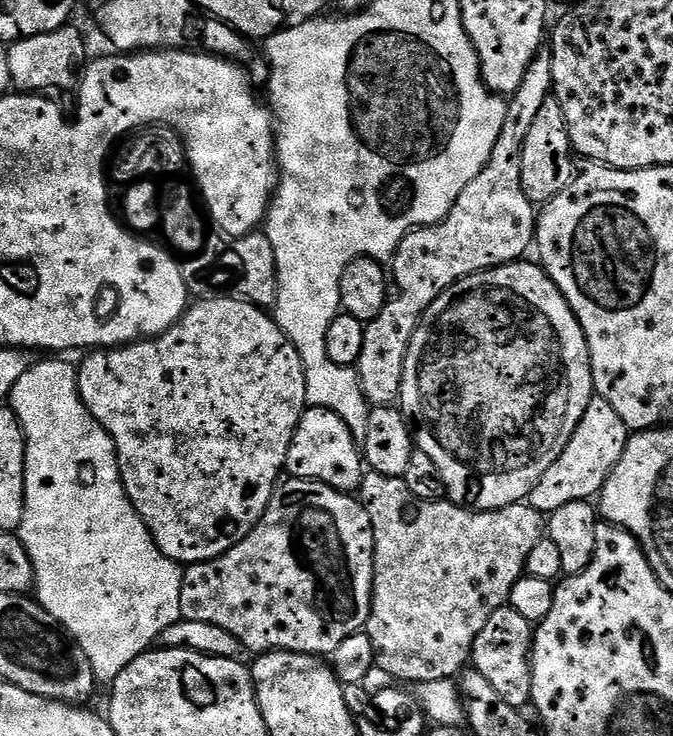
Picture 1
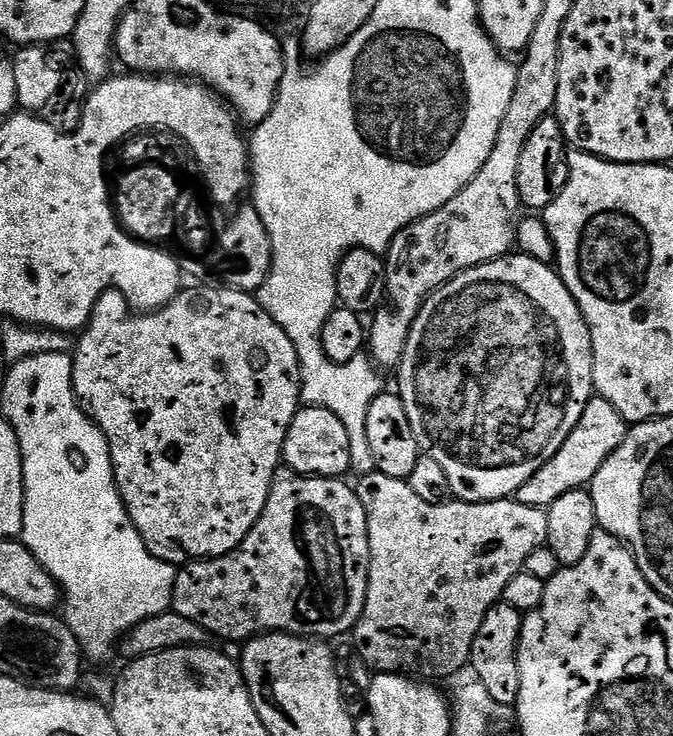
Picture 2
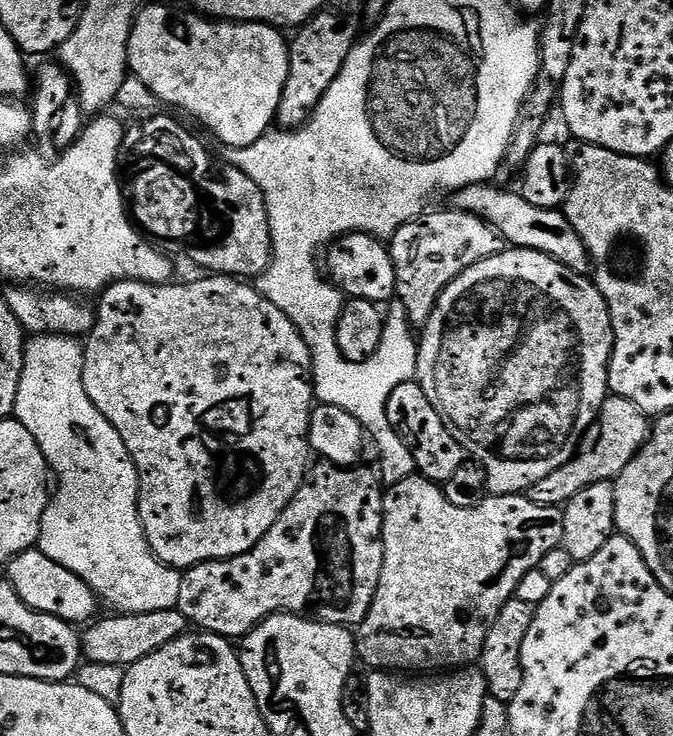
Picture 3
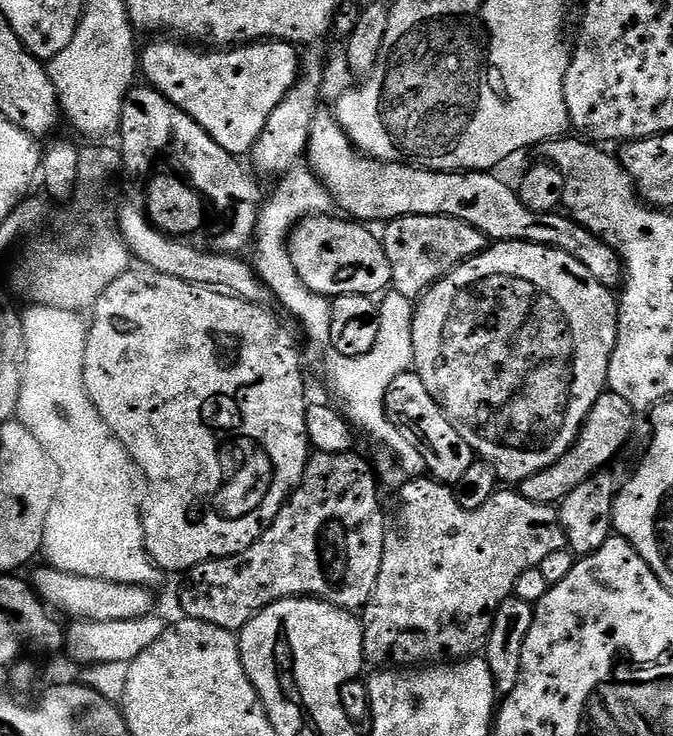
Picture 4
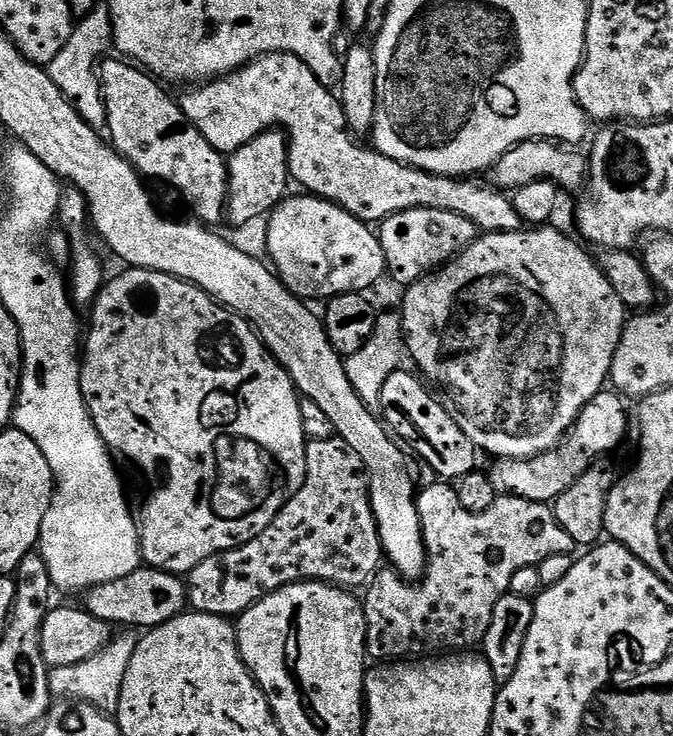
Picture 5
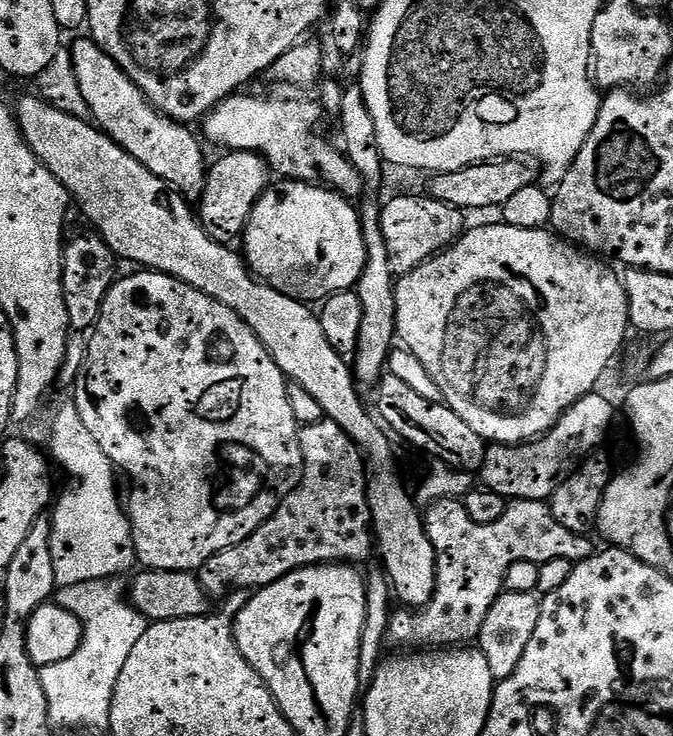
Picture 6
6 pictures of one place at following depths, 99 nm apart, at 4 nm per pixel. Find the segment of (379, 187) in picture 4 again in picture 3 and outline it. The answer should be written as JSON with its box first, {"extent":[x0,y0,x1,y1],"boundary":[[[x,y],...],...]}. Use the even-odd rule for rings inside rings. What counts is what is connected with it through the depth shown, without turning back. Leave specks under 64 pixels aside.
{"extent":[450,182,588,274],"boundary":[[[489,182],[455,189],[450,196],[451,207],[455,211],[474,214],[478,219],[488,221],[505,245],[546,254],[577,274],[587,271],[588,259],[584,243],[565,219],[563,211],[530,206],[530,202],[526,202],[519,191],[503,192],[494,185],[495,183]]]}

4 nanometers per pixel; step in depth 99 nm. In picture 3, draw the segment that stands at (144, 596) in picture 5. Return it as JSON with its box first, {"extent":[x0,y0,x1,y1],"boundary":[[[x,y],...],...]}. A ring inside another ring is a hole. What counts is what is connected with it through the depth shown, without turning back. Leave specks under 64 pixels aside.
{"extent":[6,547,98,626],"boundary":[[[39,547],[27,548],[22,554],[8,560],[6,570],[7,582],[16,591],[18,598],[42,614],[50,614],[73,626],[87,625],[97,615],[95,606],[98,605],[98,598],[95,592],[76,574],[66,570],[66,566],[58,566],[58,562],[51,560]]]}

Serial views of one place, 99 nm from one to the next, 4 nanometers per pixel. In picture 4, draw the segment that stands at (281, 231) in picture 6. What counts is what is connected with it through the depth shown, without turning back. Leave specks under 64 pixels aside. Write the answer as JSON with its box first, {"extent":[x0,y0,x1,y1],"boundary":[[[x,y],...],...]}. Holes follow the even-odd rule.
{"extent":[288,214,392,297],"boundary":[[[336,214],[301,220],[288,238],[290,258],[298,278],[302,278],[305,286],[319,296],[379,297],[392,283],[390,262],[381,237],[377,233],[375,236],[368,228],[371,227],[360,222],[349,222]]]}

